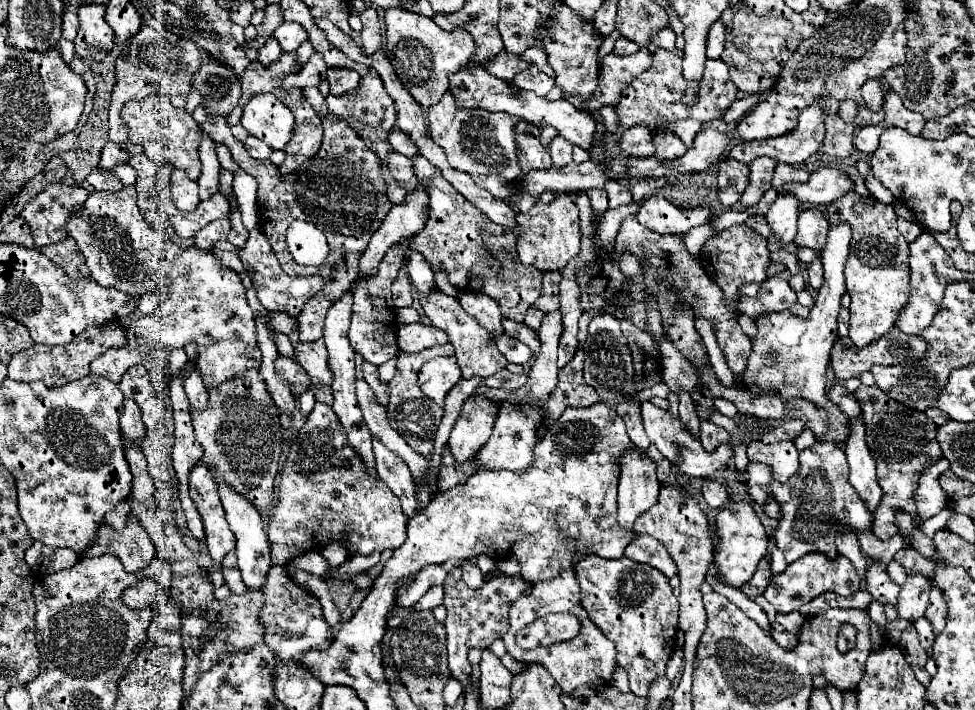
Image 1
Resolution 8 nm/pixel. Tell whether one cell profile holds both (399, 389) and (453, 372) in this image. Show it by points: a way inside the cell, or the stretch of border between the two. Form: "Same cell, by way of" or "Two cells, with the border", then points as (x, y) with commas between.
Two cells, with the border (443, 407), (438, 406), (436, 402), (425, 397), (418, 382), (418, 376), (426, 362), (434, 358), (454, 356)

